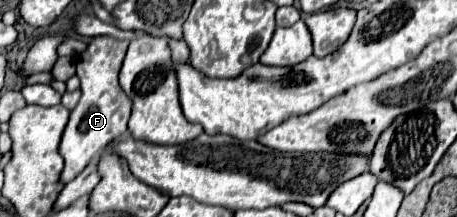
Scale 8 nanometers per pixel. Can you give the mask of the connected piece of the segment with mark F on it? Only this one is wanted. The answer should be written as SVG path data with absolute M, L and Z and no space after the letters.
M101 36L101 38L95 38L89 42L87 50L77 56L77 76L81 80L81 90L83 90L83 96L79 100L79 104L71 110L71 116L69 116L69 122L65 126L65 132L63 132L63 138L61 138L61 146L59 146L59 152L61 156L65 158L65 168L61 172L61 184L69 184L79 172L83 172L83 168L103 152L103 148L111 142L111 140L117 140L121 138L125 132L127 132L127 120L129 120L129 112L131 112L131 100L127 100L127 94L121 90L119 86L119 70L121 70L121 64L123 64L123 58L125 58L125 52L127 52L127 46L129 42L123 42L123 40L115 40L111 36Z

